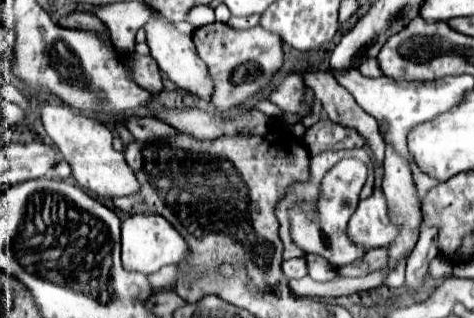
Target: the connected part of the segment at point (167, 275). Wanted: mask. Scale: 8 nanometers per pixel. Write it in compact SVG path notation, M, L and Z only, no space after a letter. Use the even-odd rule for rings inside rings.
M164 266L164 268L160 268L158 272L154 272L154 274L150 274L148 276L148 280L150 280L150 284L152 284L152 288L154 290L160 290L160 288L166 288L166 286L170 286L170 284L174 284L176 282L176 272L178 268L176 266Z

